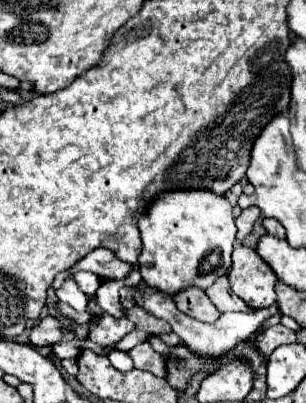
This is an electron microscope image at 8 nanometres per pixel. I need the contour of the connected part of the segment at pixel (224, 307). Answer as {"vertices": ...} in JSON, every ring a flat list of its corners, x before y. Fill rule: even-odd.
{"vertices":[[224,275,224,279,218,279,212,287,208,287,208,289,206,289,206,295,210,297,210,301,216,305,216,309,218,309,220,313,230,313,230,311,254,313,252,307,248,307,238,295,232,293,226,275]]}

